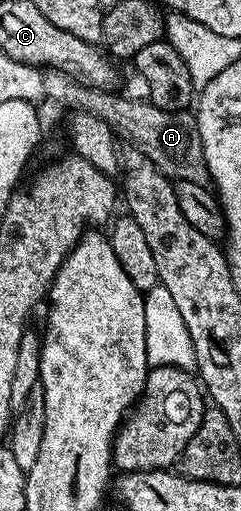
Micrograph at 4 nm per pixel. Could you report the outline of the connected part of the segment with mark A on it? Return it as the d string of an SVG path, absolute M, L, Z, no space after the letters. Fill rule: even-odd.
M57 69L47 70L43 74L45 81L45 98L50 102L57 101L60 105L69 105L69 110L84 110L94 114L98 119L105 120L112 130L124 132L128 136L127 144L131 148L142 151L162 175L175 183L189 181L202 186L209 184L210 178L206 167L206 155L202 151L202 139L198 135L198 123L191 112L179 109L170 111L158 107L152 101L141 99L131 101L128 97L116 97L115 92L94 89L79 85L70 75Z

